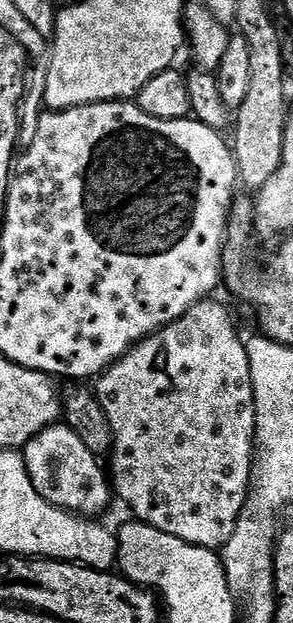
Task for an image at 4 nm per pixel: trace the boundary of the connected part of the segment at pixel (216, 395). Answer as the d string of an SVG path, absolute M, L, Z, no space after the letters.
M204 300L198 302L193 308L189 308L189 312L185 312L185 316L181 316L173 324L169 324L165 328L161 328L156 334L151 334L148 338L144 338L143 341L138 342L134 348L131 349L127 354L123 355L122 358L115 359L115 363L110 368L103 371L101 377L98 379L99 390L97 389L97 397L101 408L105 408L105 416L109 416L109 424L113 428L115 433L115 445L111 448L109 455L109 461L111 461L112 470L109 470L109 481L113 487L114 493L132 510L134 517L138 521L143 522L147 526L157 528L161 532L169 532L169 536L177 536L177 540L185 540L189 544L194 546L200 546L206 550L218 551L230 540L233 536L234 530L237 528L238 518L241 516L243 505L246 502L247 490L250 484L251 464L253 455L255 452L255 410L254 410L254 390L253 380L250 378L250 362L249 356L247 355L247 348L244 339L239 339L239 334L235 331L235 324L231 320L231 314L222 306L221 303L215 302L216 300Z

